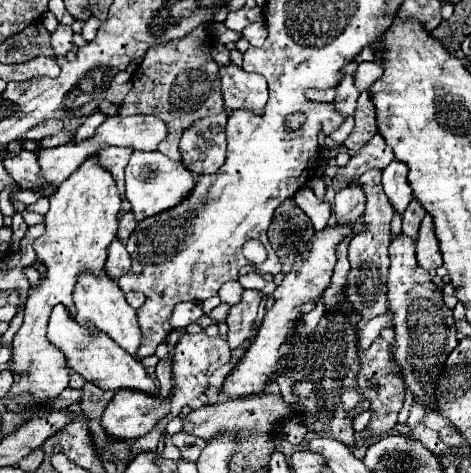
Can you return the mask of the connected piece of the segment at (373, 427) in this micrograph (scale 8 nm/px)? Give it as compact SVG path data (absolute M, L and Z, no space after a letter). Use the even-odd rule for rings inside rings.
M380 336L374 340L372 348L364 352L364 362L360 362L360 370L357 375L357 386L366 396L366 400L370 400L370 412L372 412L372 418L366 426L366 430L362 432L362 440L376 440L376 438L382 438L386 436L394 424L398 422L398 412L404 404L404 394L406 394L406 388L404 388L404 380L400 378L400 372L398 372L398 366L392 362L390 358L390 350L388 350L388 342ZM372 382L376 382L378 386L374 388Z

